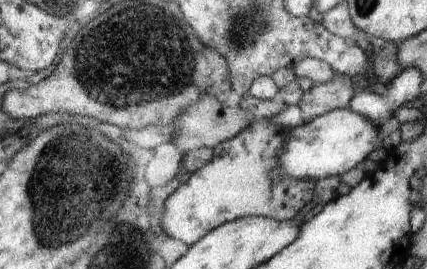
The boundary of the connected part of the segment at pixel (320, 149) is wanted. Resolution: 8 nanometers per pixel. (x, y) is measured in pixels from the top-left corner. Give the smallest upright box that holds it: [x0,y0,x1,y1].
[279,107,383,181]

